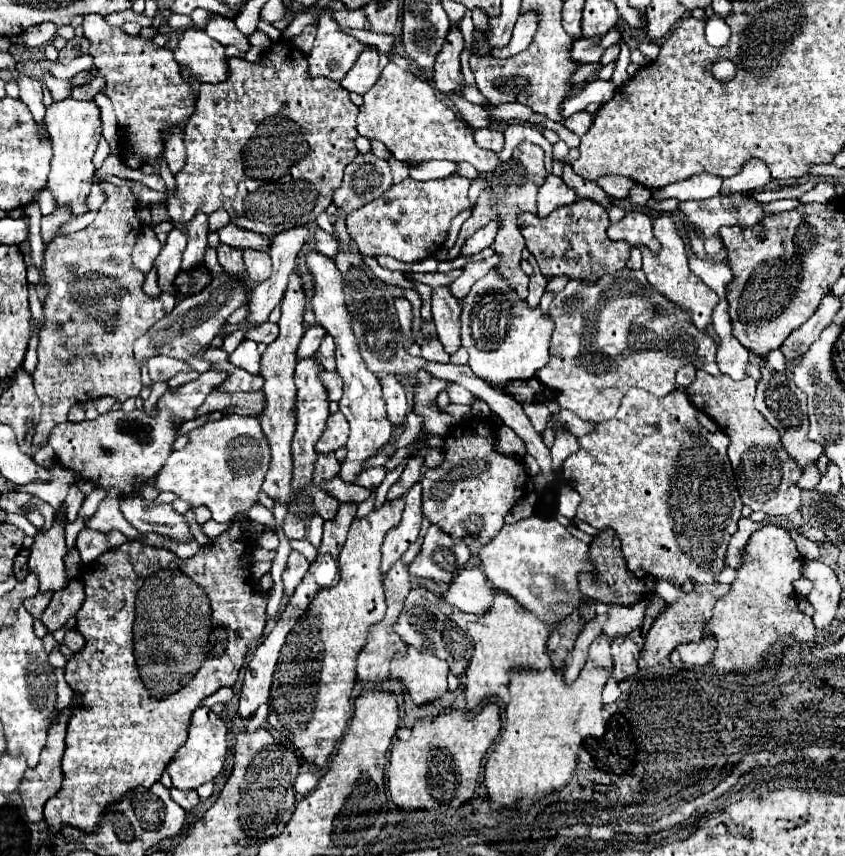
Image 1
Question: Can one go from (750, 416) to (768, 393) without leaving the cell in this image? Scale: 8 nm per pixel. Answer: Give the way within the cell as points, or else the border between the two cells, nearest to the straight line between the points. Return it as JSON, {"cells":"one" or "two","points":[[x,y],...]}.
{"cells":"two","points":[[756,382],[754,405],[763,414],[766,421],[771,426],[777,428],[781,435],[782,447],[803,469]]}

